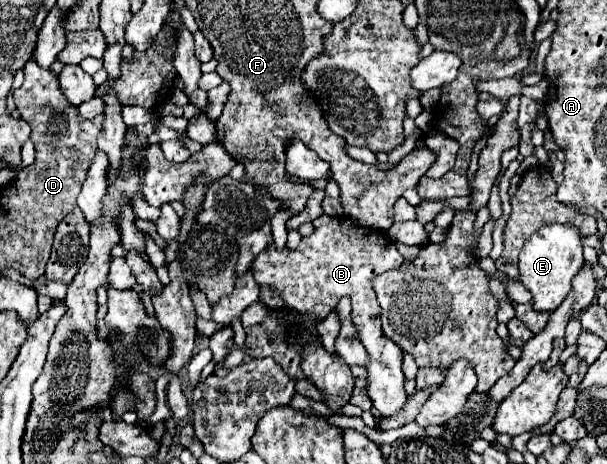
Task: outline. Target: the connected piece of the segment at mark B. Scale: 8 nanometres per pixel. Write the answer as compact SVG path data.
M322 215L314 219L314 233L310 237L302 237L294 251L288 247L276 249L272 243L254 259L252 265L258 285L272 287L284 297L286 305L292 305L292 309L300 313L308 313L308 317L316 317L318 323L336 311L336 305L342 297L352 299L352 325L356 327L358 339L368 353L368 365L364 367L368 371L366 389L382 417L398 413L406 403L406 379L400 369L402 349L382 333L380 305L372 289L372 279L384 271L398 269L402 263L404 259L398 253L394 239L390 239L384 231L352 225L352 221L348 221L344 215Z

